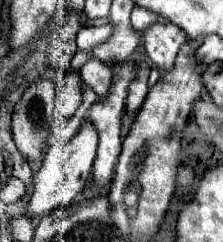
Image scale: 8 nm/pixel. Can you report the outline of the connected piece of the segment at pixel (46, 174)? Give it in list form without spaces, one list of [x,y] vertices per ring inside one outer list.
[[[89,122],[81,124],[77,134],[69,142],[53,142],[51,144],[51,148],[43,156],[41,168],[33,176],[35,190],[29,200],[29,214],[35,220],[45,216],[47,212],[51,212],[57,206],[71,204],[75,200],[75,196],[81,194],[85,180],[89,178],[93,160],[95,160],[95,152],[97,152],[97,130]]]

